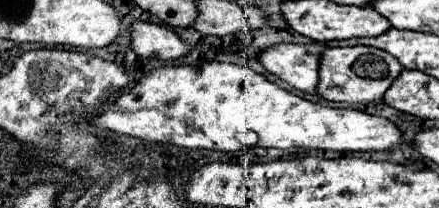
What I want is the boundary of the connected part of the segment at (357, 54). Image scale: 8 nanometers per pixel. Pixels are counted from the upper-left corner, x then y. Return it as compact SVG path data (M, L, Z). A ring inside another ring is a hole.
M356 45L356 47L330 47L322 55L320 63L320 83L318 95L326 101L346 101L346 103L370 103L382 99L386 89L400 75L400 61L376 47Z

